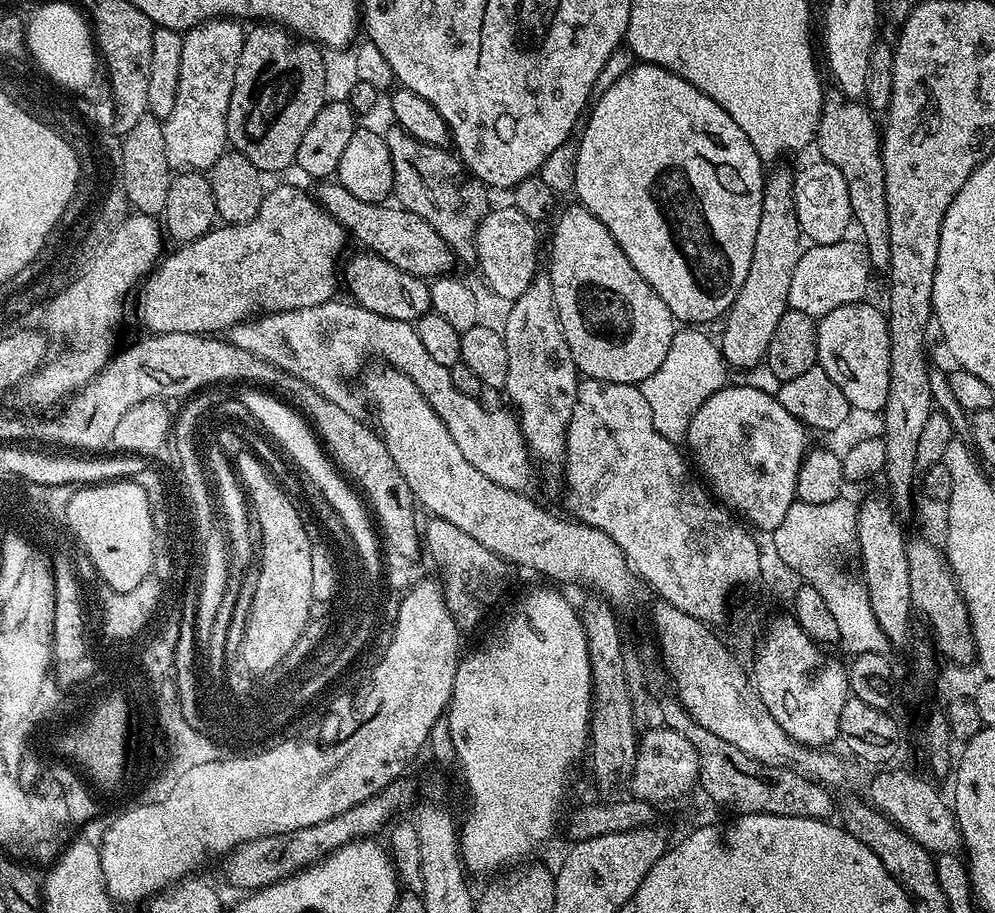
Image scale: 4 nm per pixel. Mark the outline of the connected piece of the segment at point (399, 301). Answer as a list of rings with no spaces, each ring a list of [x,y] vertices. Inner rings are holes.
[[[364,250],[348,264],[348,273],[343,273],[342,280],[348,283],[352,291],[351,299],[361,304],[366,310],[374,314],[382,314],[386,318],[415,322],[430,311],[431,290],[421,277],[406,274],[406,270],[398,270],[390,262],[386,262],[381,256],[373,256],[371,252]]]

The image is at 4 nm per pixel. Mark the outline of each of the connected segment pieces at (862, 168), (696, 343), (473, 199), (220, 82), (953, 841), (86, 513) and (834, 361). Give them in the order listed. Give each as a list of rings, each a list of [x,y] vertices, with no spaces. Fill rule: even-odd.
[[[839,94],[829,95],[824,101],[824,109],[820,115],[820,128],[816,132],[814,148],[820,151],[819,159],[842,172],[846,182],[847,193],[850,198],[850,210],[855,227],[860,227],[859,235],[869,254],[869,262],[873,269],[887,269],[890,262],[890,222],[888,221],[888,207],[886,206],[886,178],[880,157],[880,142],[882,136],[878,131],[878,120],[863,103],[849,102]]]
[[[684,326],[677,330],[672,335],[670,350],[662,366],[658,366],[658,370],[654,370],[654,374],[639,385],[646,402],[650,402],[654,430],[658,430],[658,434],[671,444],[679,445],[687,441],[690,422],[694,414],[698,414],[698,406],[702,406],[710,394],[722,390],[729,383],[730,365],[724,361],[719,343],[704,332],[707,331],[696,326]]]
[[[392,126],[389,132],[385,131],[383,138],[390,150],[390,162],[394,166],[394,196],[395,199],[400,199],[397,200],[399,207],[418,214],[418,218],[426,218],[426,222],[430,222],[430,226],[434,226],[434,230],[438,230],[438,234],[446,238],[457,261],[465,260],[470,266],[475,265],[476,231],[482,218],[490,210],[489,189],[477,176],[473,176],[448,148],[435,148],[426,142],[418,142],[418,138],[414,138],[399,126]]]
[[[236,18],[206,20],[183,33],[178,98],[174,98],[174,110],[162,121],[166,158],[173,170],[201,173],[211,170],[229,147],[226,118],[245,35],[245,25]]]
[[[893,767],[880,770],[872,780],[872,797],[870,803],[876,811],[887,816],[893,824],[899,826],[914,842],[933,854],[941,852],[959,853],[962,848],[960,828],[956,824],[956,813],[947,799],[940,797],[940,792],[931,784],[931,779],[923,780],[904,768]]]
[[[121,478],[77,487],[62,516],[64,520],[68,519],[71,535],[86,545],[90,560],[96,560],[96,566],[104,572],[106,580],[115,585],[116,592],[131,592],[142,578],[151,574],[158,524],[153,519],[143,488],[135,479]]]
[[[859,302],[838,306],[830,314],[819,317],[816,326],[816,359],[818,366],[834,378],[838,390],[846,394],[849,409],[860,412],[883,413],[886,406],[886,394],[890,394],[890,330],[888,317],[869,302]]]

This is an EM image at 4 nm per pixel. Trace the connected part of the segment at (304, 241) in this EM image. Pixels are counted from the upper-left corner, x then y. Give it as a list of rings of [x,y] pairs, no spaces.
[[[280,184],[277,188],[269,187],[264,193],[262,206],[258,206],[258,214],[250,218],[250,222],[245,224],[224,224],[216,226],[206,233],[205,236],[198,238],[196,241],[181,243],[176,249],[163,257],[157,263],[155,269],[144,277],[138,288],[136,300],[136,312],[140,315],[140,320],[149,329],[152,334],[161,332],[198,332],[201,334],[224,334],[229,328],[236,324],[243,323],[244,320],[253,319],[257,315],[267,314],[270,312],[293,312],[306,306],[318,306],[322,302],[333,299],[337,295],[336,280],[338,284],[338,272],[336,276],[336,259],[340,256],[340,251],[344,248],[346,233],[342,225],[329,214],[321,204],[318,203],[311,195],[308,196],[300,188],[295,188],[292,184]]]

